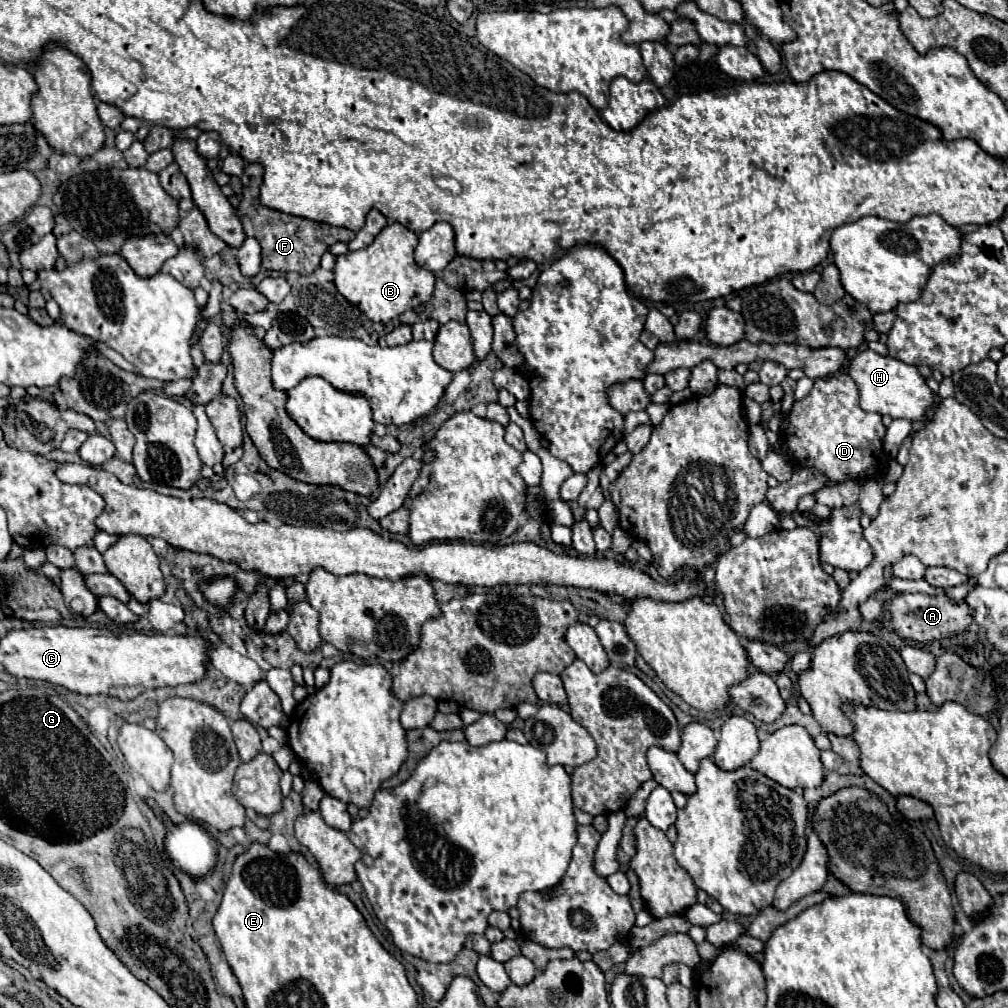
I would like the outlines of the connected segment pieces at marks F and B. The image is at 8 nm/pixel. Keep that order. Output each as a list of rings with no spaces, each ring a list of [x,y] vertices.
[[[247,163],[245,171],[241,175],[241,183],[243,183],[243,199],[237,207],[237,215],[243,223],[243,229],[247,233],[247,237],[255,237],[261,245],[261,257],[263,257],[263,267],[267,271],[295,271],[301,275],[309,275],[319,267],[319,261],[323,257],[323,253],[337,241],[349,243],[355,233],[349,229],[339,229],[333,225],[325,225],[325,223],[317,223],[311,219],[303,219],[303,217],[293,217],[287,213],[279,213],[273,209],[267,209],[259,203],[259,187],[263,181],[263,167],[257,163]]]
[[[391,221],[367,249],[351,251],[347,255],[337,257],[335,263],[337,291],[349,303],[357,305],[371,321],[379,323],[389,323],[407,309],[415,309],[417,305],[431,301],[435,275],[415,263],[413,251],[417,243],[419,239],[413,231],[409,231],[401,223]]]

